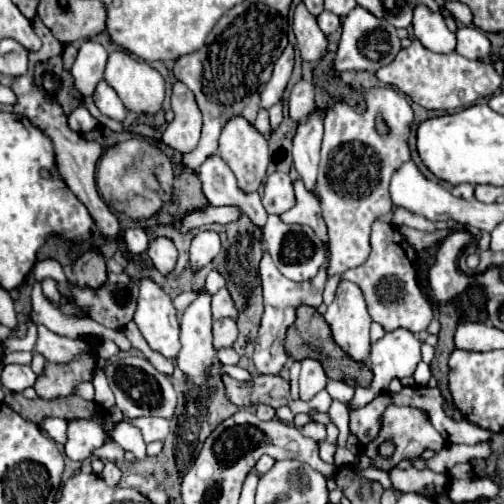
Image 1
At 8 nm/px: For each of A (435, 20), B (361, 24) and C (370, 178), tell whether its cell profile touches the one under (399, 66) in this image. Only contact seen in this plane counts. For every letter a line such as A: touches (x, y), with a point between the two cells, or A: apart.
A: touches (429, 48)
B: touches (389, 63)
C: touches (393, 87)

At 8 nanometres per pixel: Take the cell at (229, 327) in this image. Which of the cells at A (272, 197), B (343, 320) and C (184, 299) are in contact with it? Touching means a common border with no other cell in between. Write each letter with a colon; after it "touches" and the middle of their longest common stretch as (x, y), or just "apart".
A: apart
B: apart
C: apart

